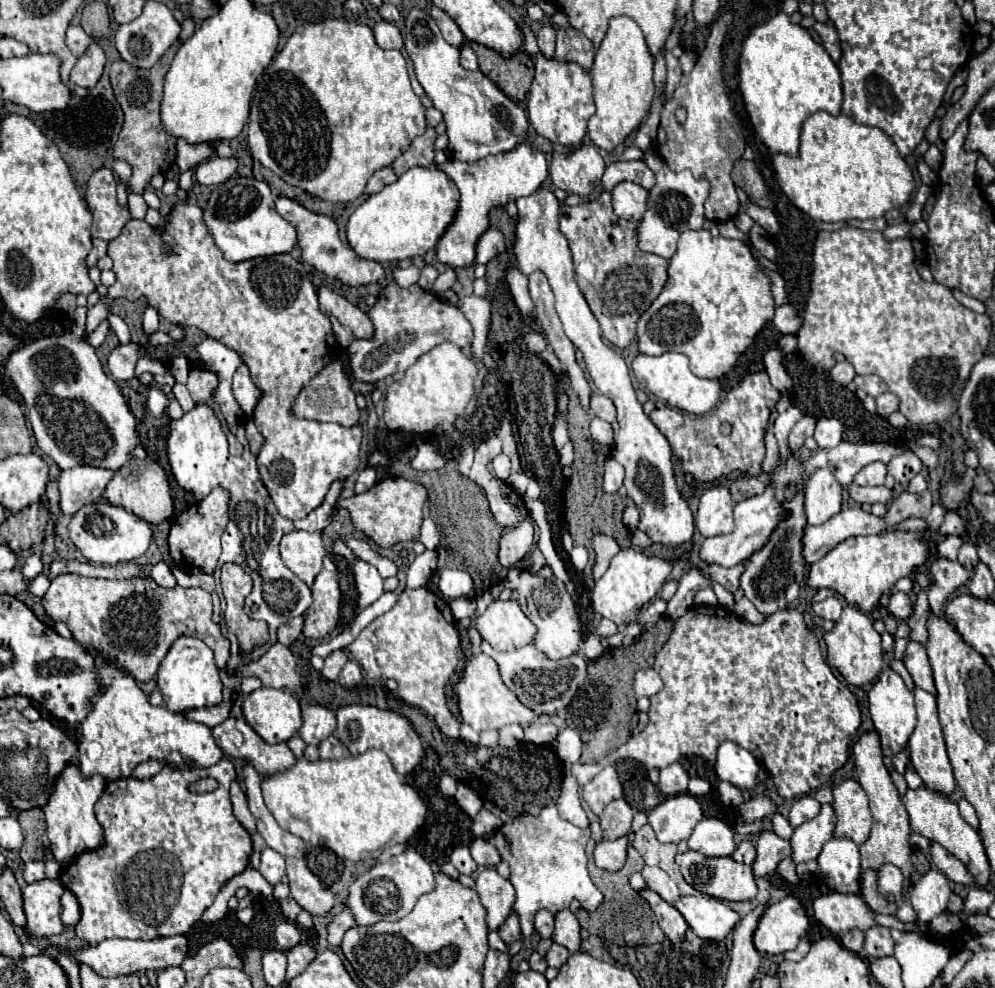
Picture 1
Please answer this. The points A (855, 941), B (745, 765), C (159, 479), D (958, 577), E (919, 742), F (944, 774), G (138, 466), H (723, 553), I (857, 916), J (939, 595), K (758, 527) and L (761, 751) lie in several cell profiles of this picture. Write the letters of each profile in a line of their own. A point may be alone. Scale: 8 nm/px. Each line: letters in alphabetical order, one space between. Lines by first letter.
A
B
C G
D J
E F
H K
I
L

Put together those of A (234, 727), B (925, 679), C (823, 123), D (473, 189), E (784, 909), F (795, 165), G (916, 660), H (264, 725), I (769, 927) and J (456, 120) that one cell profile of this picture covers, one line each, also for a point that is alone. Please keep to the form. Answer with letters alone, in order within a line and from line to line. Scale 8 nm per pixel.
A
B G
C F
D
E I
H
J

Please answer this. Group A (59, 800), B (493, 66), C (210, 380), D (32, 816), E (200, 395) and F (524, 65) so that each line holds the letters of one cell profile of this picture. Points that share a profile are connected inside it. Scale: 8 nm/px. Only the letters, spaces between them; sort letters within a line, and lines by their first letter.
A
B F
C E
D

